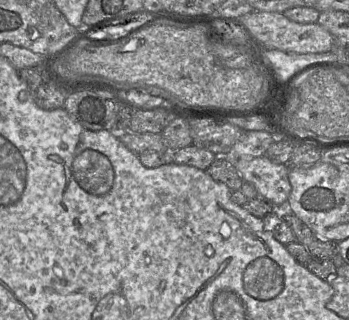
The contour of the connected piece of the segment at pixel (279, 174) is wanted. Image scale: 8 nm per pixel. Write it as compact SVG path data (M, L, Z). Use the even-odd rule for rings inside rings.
M263 155L239 158L234 161L234 166L242 180L250 182L256 188L258 197L266 200L276 209L285 208L291 192L288 165L274 163Z

